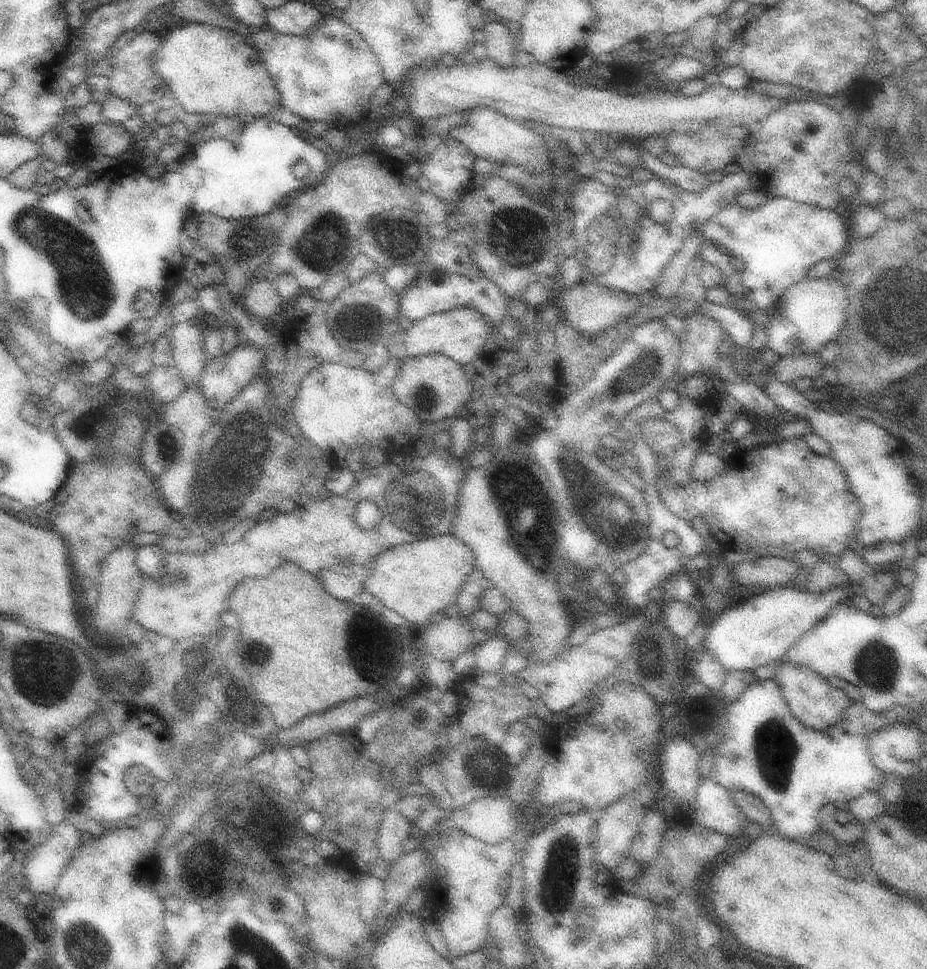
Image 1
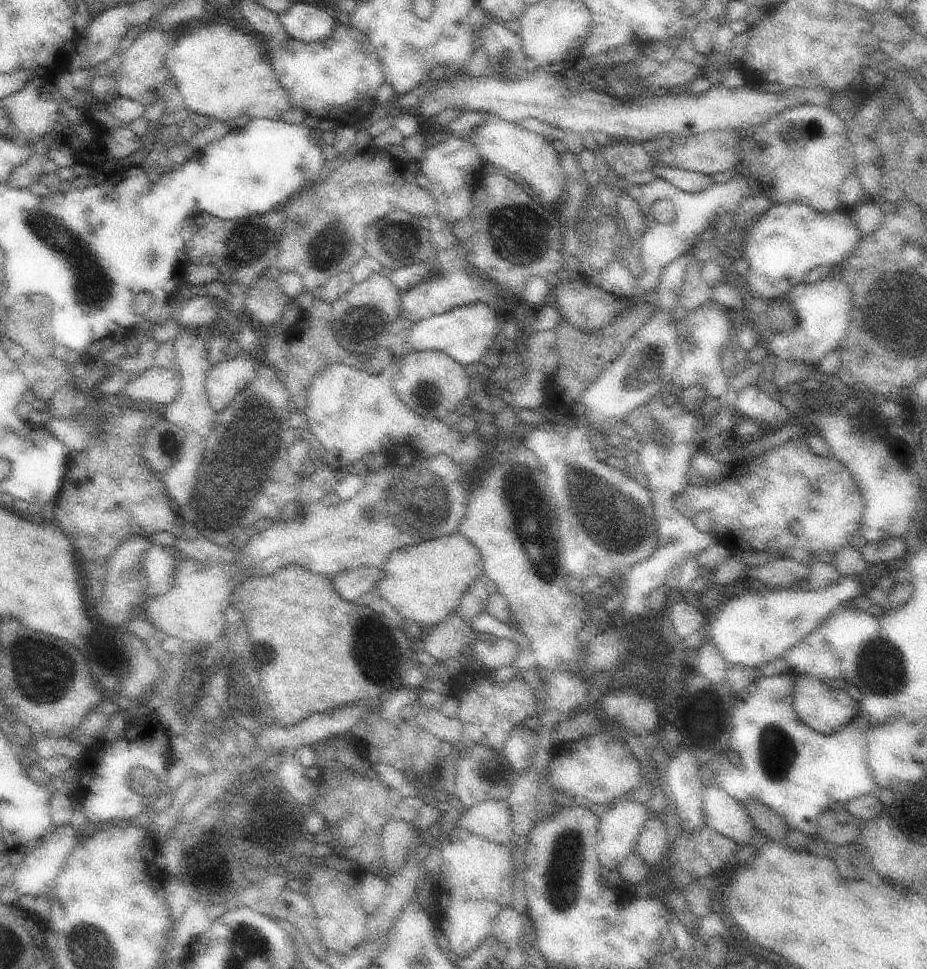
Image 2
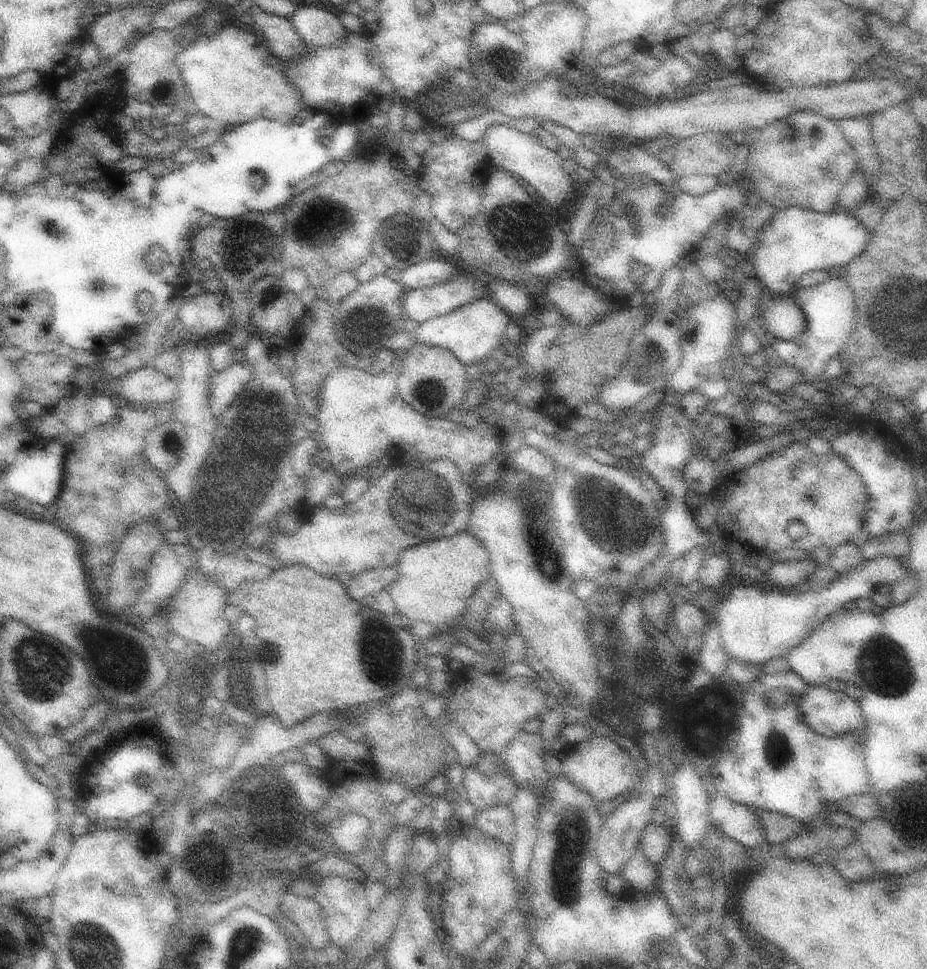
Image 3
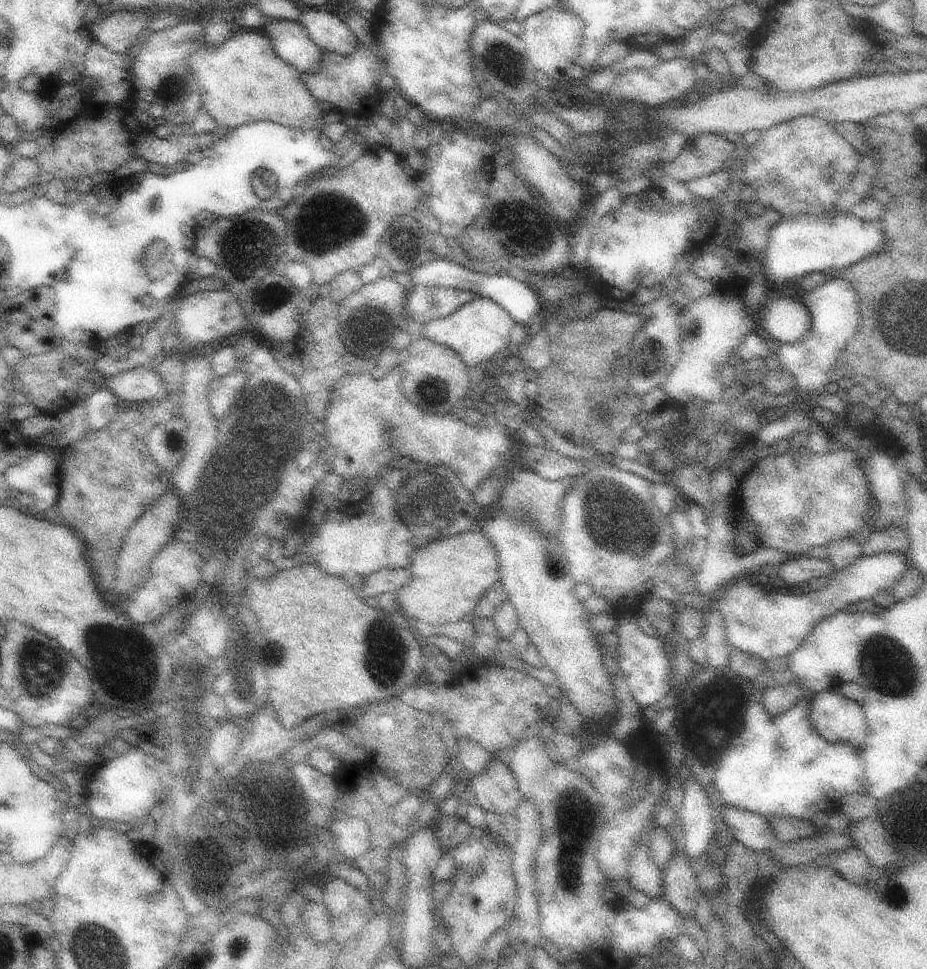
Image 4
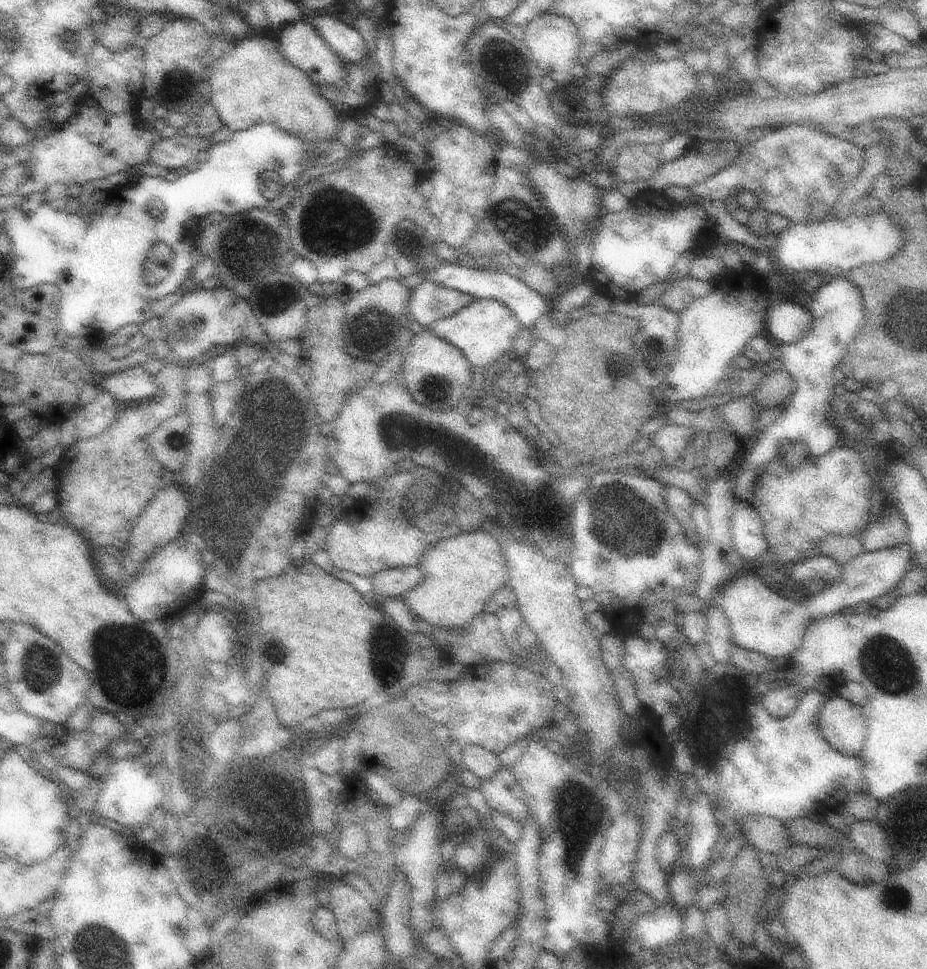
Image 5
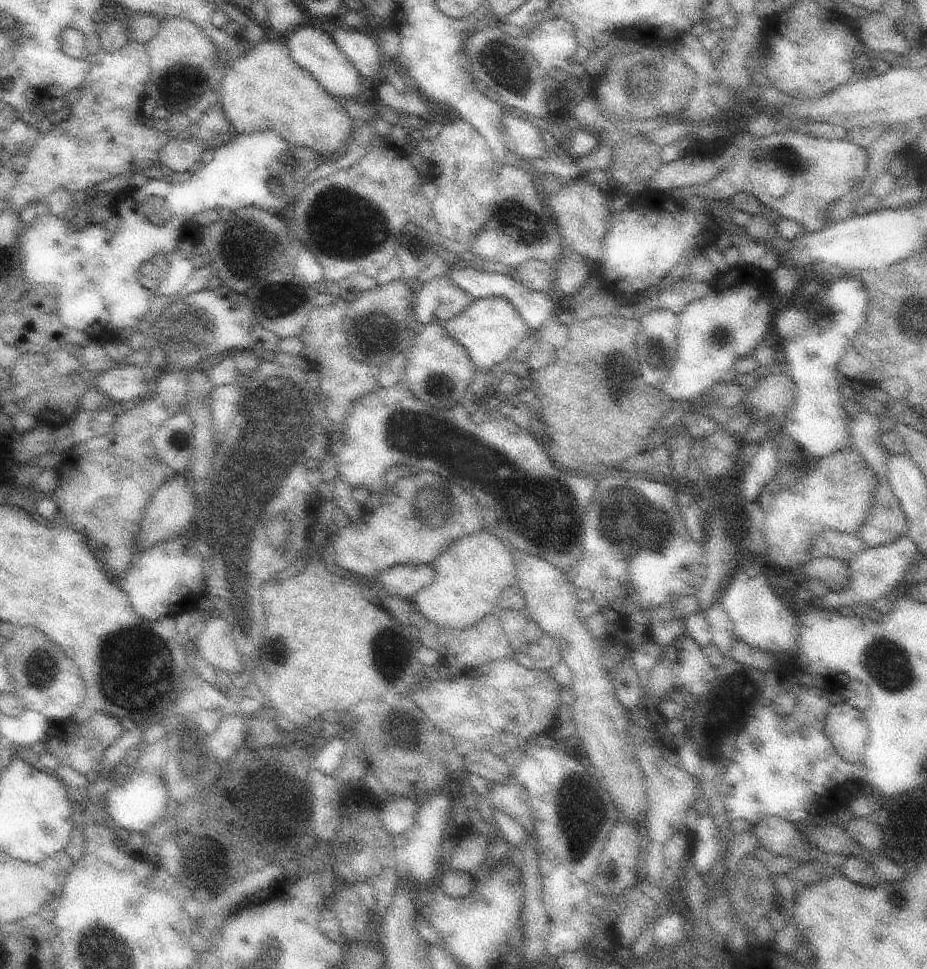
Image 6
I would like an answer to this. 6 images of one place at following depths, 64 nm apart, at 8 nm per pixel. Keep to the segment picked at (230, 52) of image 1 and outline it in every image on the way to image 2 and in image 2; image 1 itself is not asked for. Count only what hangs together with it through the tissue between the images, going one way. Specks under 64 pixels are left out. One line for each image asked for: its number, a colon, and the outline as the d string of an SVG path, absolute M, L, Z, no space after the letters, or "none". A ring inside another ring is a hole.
2: M229 24L221 26L203 26L195 30L185 30L185 34L173 44L173 48L167 54L165 66L169 68L169 76L177 82L177 88L191 112L197 112L199 116L211 118L215 122L233 122L235 118L267 118L267 120L281 120L281 116L293 108L289 100L289 92L285 92L283 84L279 82L269 50L265 48L263 40L257 36L249 36L243 32L243 28L233 28Z

